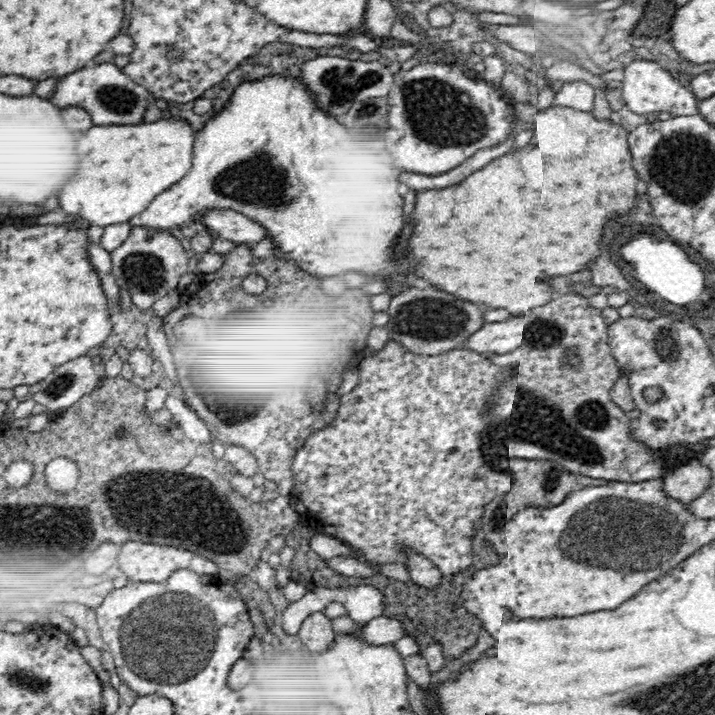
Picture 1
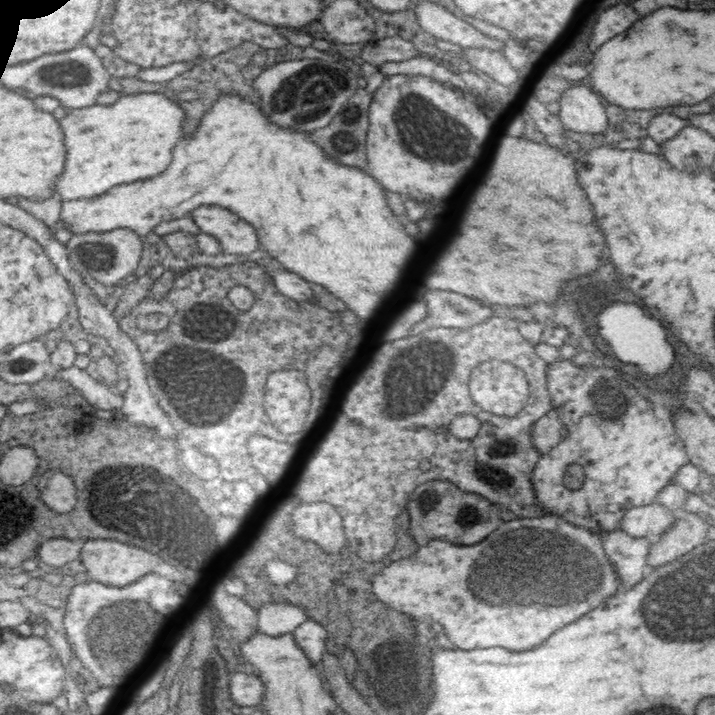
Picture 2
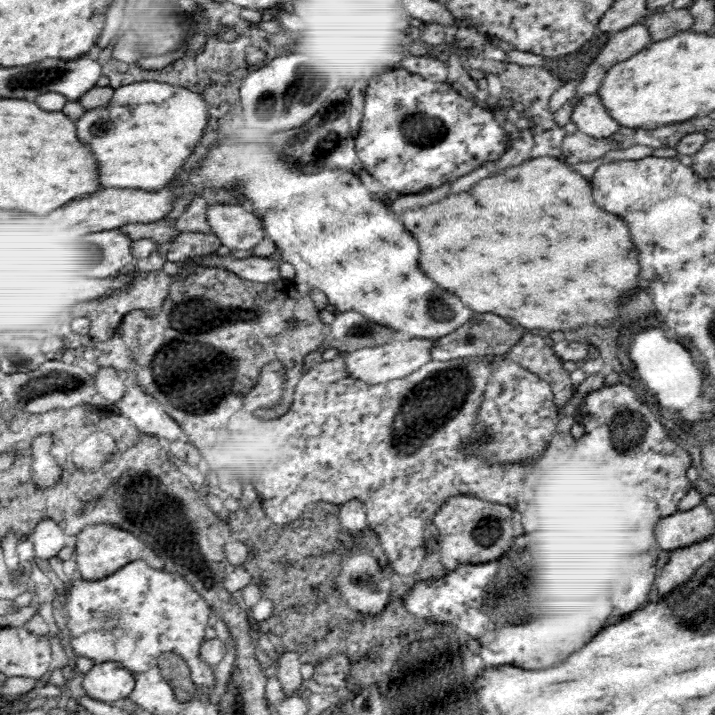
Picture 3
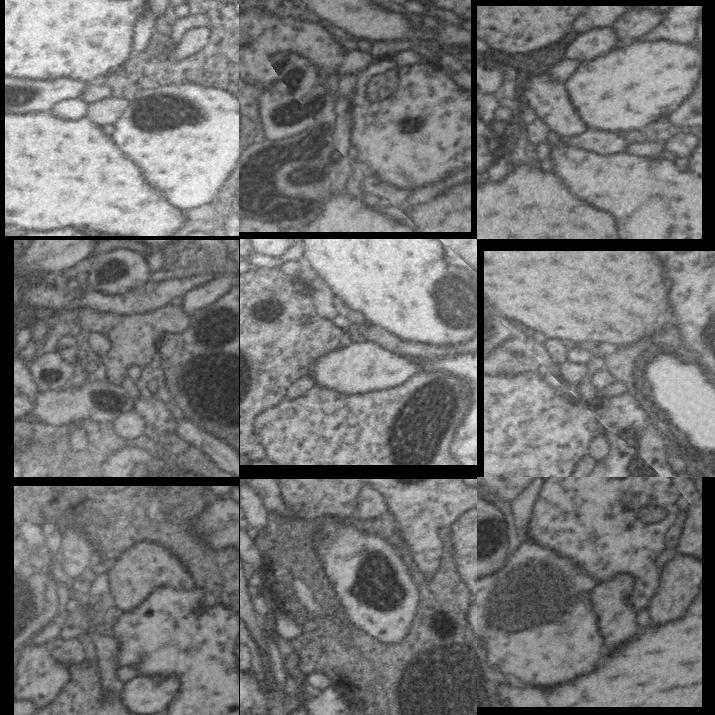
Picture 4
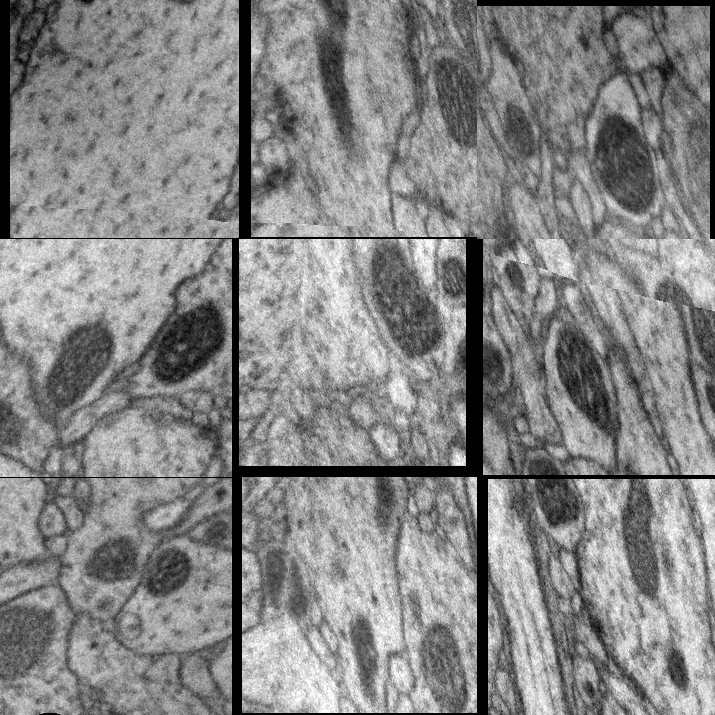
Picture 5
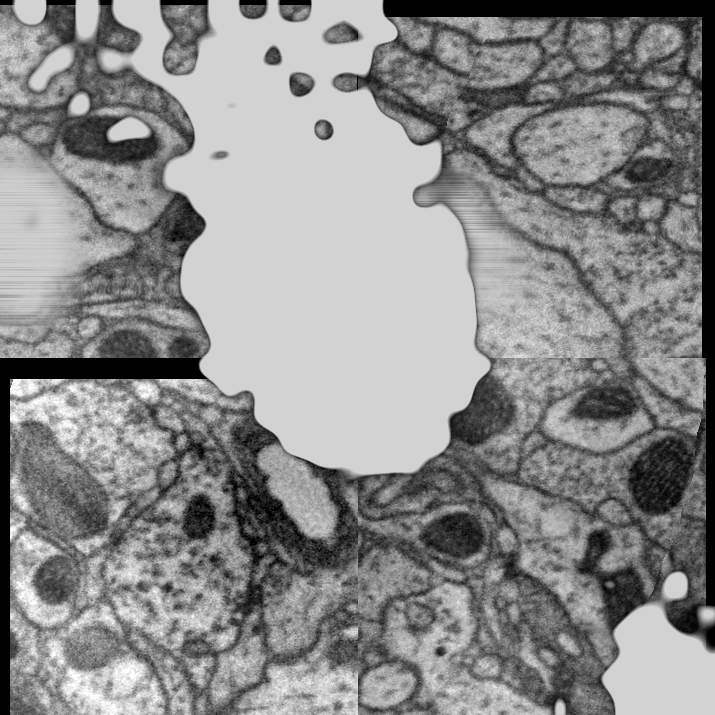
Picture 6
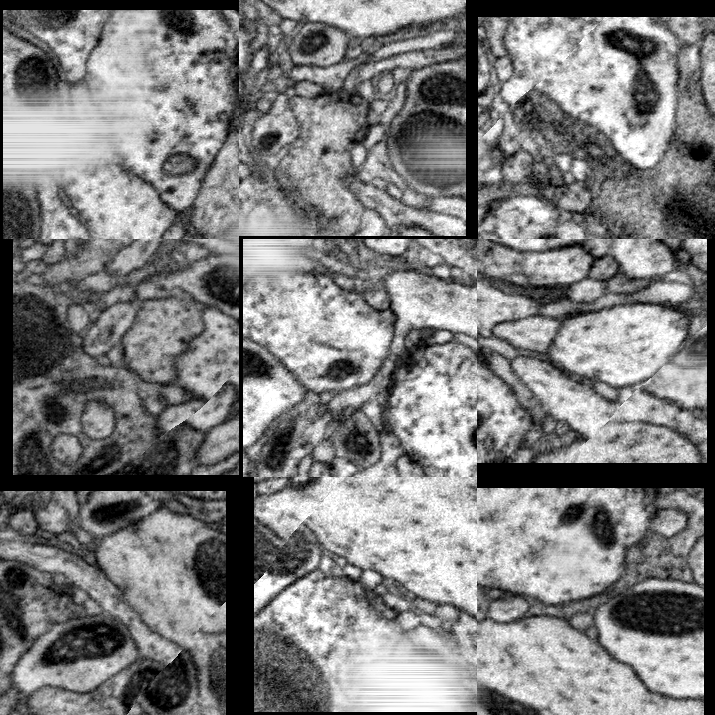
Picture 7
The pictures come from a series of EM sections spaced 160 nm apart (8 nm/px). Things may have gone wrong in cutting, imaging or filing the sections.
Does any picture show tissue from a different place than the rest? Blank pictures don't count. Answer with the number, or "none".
5

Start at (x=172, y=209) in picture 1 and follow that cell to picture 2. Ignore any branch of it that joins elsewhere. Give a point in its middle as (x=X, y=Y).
(x=327, y=223)

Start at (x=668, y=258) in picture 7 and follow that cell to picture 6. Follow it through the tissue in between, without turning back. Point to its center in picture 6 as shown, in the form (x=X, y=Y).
(x=591, y=45)

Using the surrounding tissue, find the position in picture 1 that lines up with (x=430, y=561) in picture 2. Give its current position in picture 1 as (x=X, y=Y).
(x=515, y=537)

